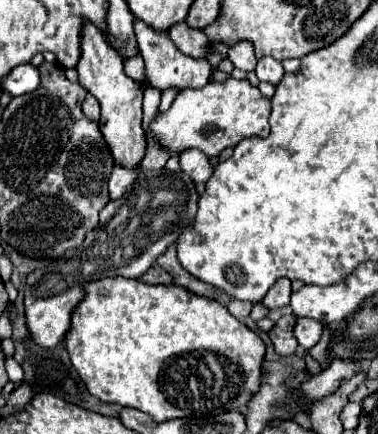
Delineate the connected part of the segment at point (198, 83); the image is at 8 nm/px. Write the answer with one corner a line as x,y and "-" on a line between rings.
134,18
134,34
138,34
138,50
146,62
146,78
150,86
160,90
166,90
172,86
178,90
184,90
184,88
202,88
208,84
212,66
206,58
194,60
182,54
168,38
168,34
162,34
162,30
152,30
152,26
146,26
146,22
138,22
138,18

